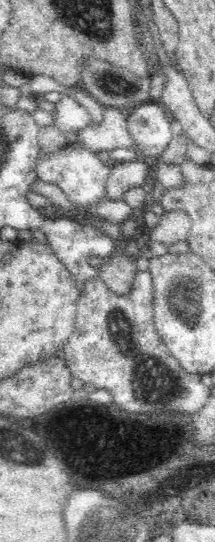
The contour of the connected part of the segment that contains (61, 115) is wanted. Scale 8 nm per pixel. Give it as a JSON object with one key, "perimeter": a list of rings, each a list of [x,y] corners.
{"perimeter":[[[64,95],[60,101],[57,101],[55,110],[57,111],[55,126],[64,135],[69,131],[80,132],[86,127],[96,124],[88,111],[68,95]]]}

